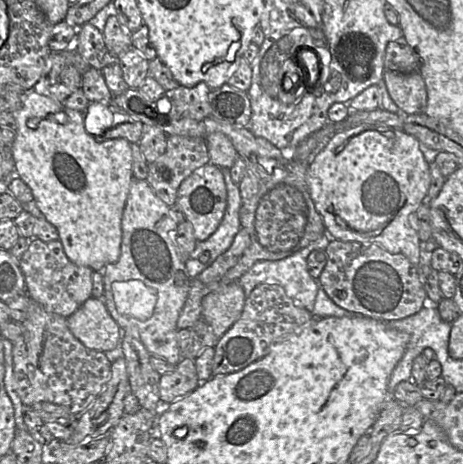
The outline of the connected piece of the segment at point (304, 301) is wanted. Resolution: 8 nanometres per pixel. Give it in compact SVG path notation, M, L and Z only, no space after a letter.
M324 234L289 257L276 261L257 261L238 281L244 290L246 298L260 284L278 284L284 288L286 294L296 305L312 312L314 318L354 316L355 313L336 305L325 293L324 289L319 289L318 280L313 279L308 272L307 258L309 254L315 250L324 251L331 240L332 238L328 234Z

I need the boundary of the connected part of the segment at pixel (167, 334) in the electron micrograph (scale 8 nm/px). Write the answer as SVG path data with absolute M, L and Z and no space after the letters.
M133 172L121 228L120 257L116 263L106 265L102 271L104 303L110 315L123 330L123 335L137 338L151 355L160 356L171 365L177 366L182 358L182 351L177 342L177 320L187 299L191 279L177 252L178 224L172 218L170 207L154 193L146 180L135 179Z

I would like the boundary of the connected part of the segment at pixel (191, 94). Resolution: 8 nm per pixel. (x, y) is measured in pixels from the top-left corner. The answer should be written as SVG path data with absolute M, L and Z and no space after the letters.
M204 82L198 83L192 88L178 86L166 96L171 98L177 113L181 117L202 121L211 115L209 95L212 90Z

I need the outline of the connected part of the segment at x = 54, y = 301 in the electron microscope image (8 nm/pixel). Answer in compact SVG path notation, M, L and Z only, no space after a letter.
M38 238L31 239L20 260L20 269L25 278L26 294L53 314L68 318L92 297L93 270L70 261L60 240L45 242Z

